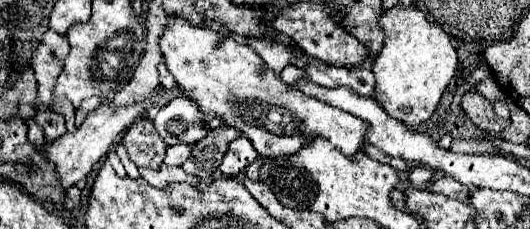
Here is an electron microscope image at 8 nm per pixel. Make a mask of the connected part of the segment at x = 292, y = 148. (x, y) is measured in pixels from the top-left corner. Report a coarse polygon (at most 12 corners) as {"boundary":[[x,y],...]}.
{"boundary":[[169,17],[159,45],[201,111],[261,157],[369,123],[283,83],[249,45]]}

